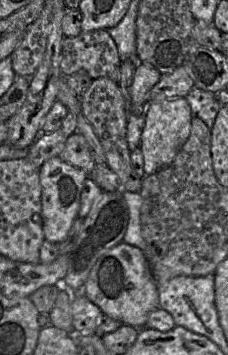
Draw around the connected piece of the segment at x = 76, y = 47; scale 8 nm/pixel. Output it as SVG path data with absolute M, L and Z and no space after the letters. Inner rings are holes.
M106 29L81 32L76 37L65 37L62 40L60 71L61 75L70 76L84 70L94 80L106 77L119 82L121 60L116 43Z

